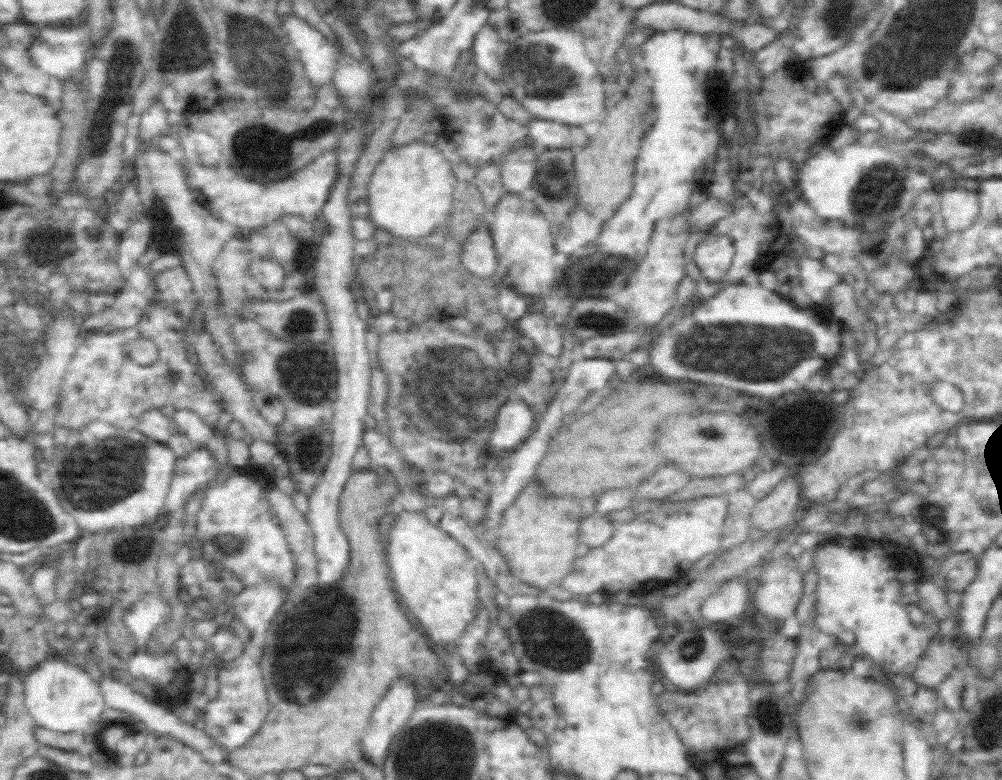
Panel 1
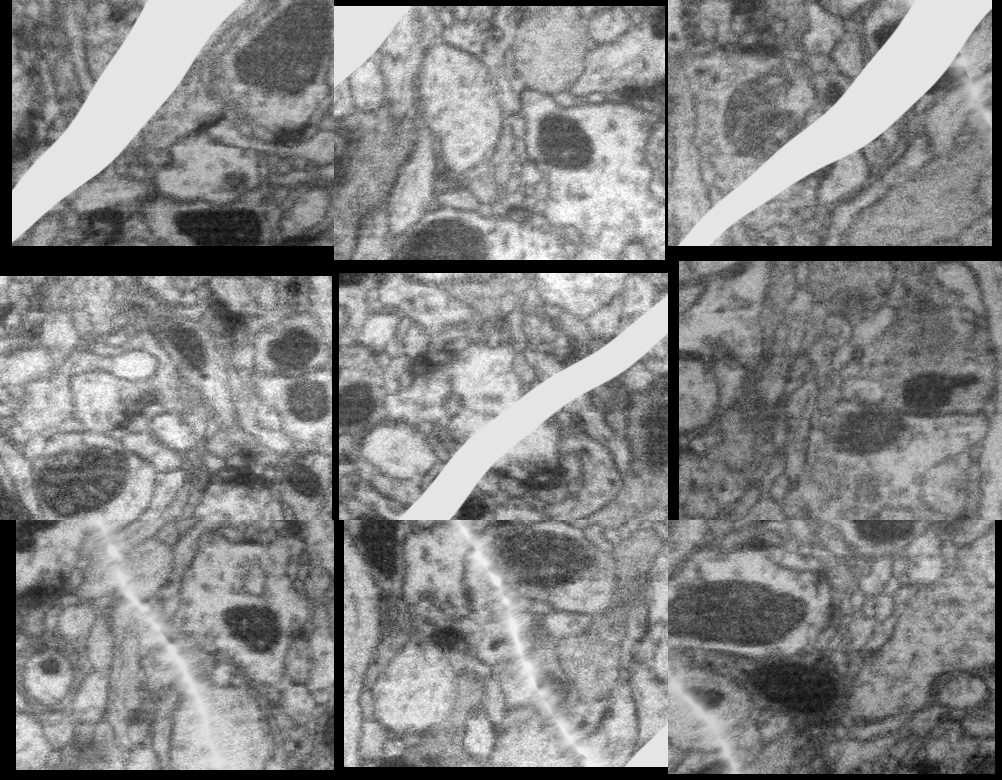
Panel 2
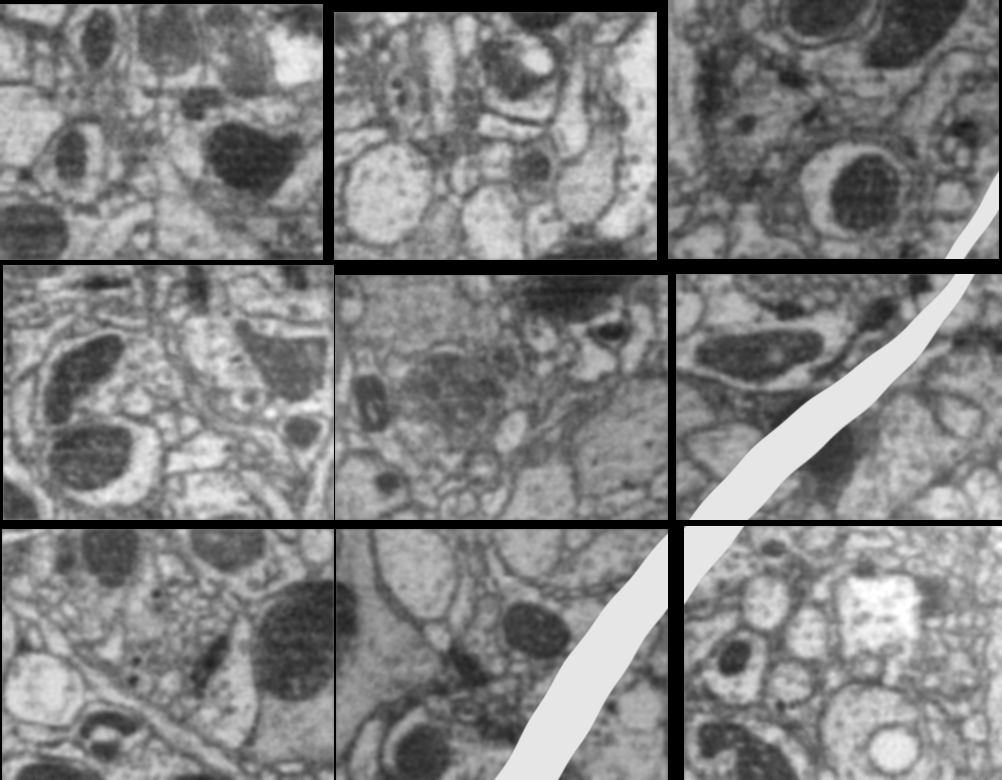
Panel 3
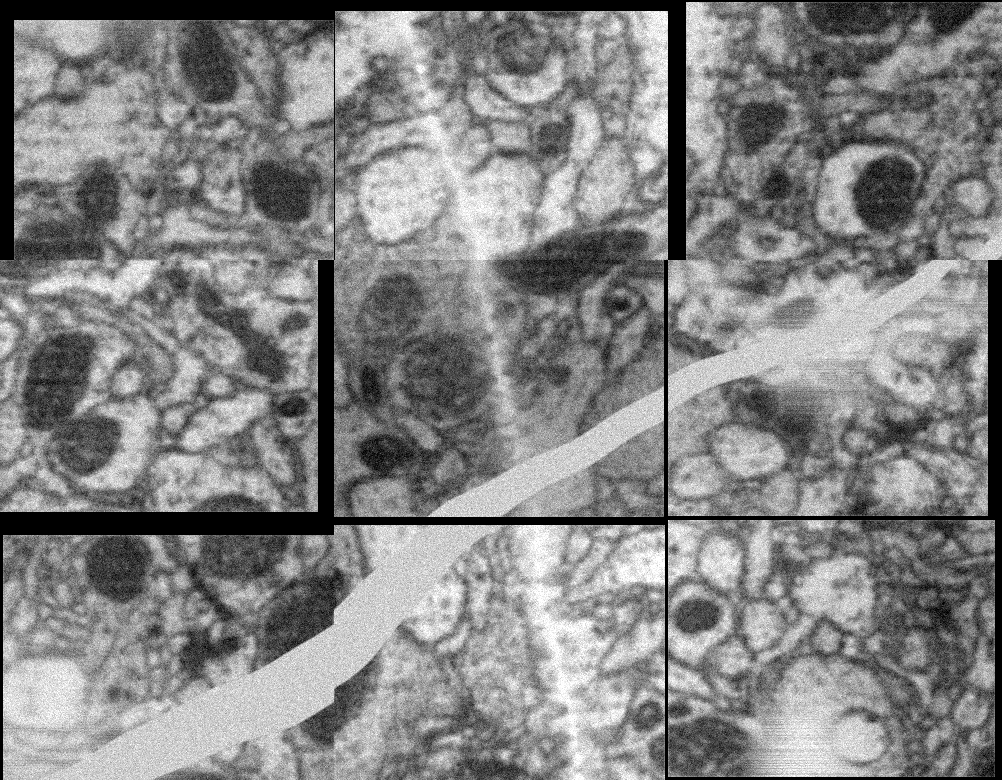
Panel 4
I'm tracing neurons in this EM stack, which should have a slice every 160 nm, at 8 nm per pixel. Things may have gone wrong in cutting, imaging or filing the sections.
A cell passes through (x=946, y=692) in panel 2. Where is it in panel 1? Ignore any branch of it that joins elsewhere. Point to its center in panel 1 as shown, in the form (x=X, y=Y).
(x=978, y=440)

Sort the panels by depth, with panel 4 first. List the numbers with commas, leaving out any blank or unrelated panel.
4, 3, 1, 2

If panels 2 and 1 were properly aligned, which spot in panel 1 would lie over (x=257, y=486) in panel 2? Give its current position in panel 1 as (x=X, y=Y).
(x=269, y=477)

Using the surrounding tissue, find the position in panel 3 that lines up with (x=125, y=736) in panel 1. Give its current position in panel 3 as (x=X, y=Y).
(x=110, y=731)

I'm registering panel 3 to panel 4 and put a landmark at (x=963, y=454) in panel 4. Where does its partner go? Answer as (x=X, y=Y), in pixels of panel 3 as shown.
(x=1000, y=482)

